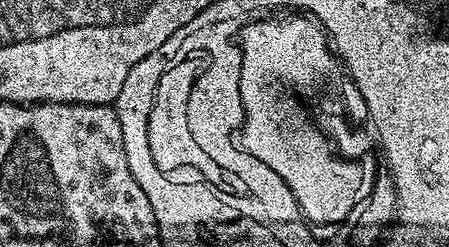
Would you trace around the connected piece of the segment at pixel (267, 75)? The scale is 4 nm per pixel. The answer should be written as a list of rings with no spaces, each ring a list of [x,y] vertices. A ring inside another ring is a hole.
[[[291,19],[285,24],[267,23],[252,27],[245,40],[238,44],[237,62],[241,65],[245,101],[245,143],[242,148],[267,165],[275,174],[275,179],[287,186],[284,188],[294,197],[302,218],[308,224],[343,223],[347,218],[351,219],[360,202],[359,194],[363,195],[365,189],[372,186],[373,171],[354,163],[359,162],[354,158],[335,159],[331,152],[331,139],[323,135],[321,130],[311,127],[304,119],[303,111],[299,111],[299,103],[295,103],[295,99],[290,99],[290,95],[287,95],[287,87],[303,83],[303,75],[307,75],[303,67],[311,67],[311,63],[331,63],[315,19]]]

